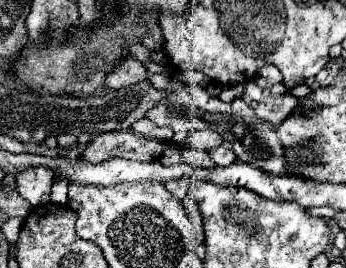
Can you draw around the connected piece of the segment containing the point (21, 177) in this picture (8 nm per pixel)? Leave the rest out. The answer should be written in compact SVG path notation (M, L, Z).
M32 166L16 174L16 190L32 206L42 206L50 202L54 172L48 166Z

